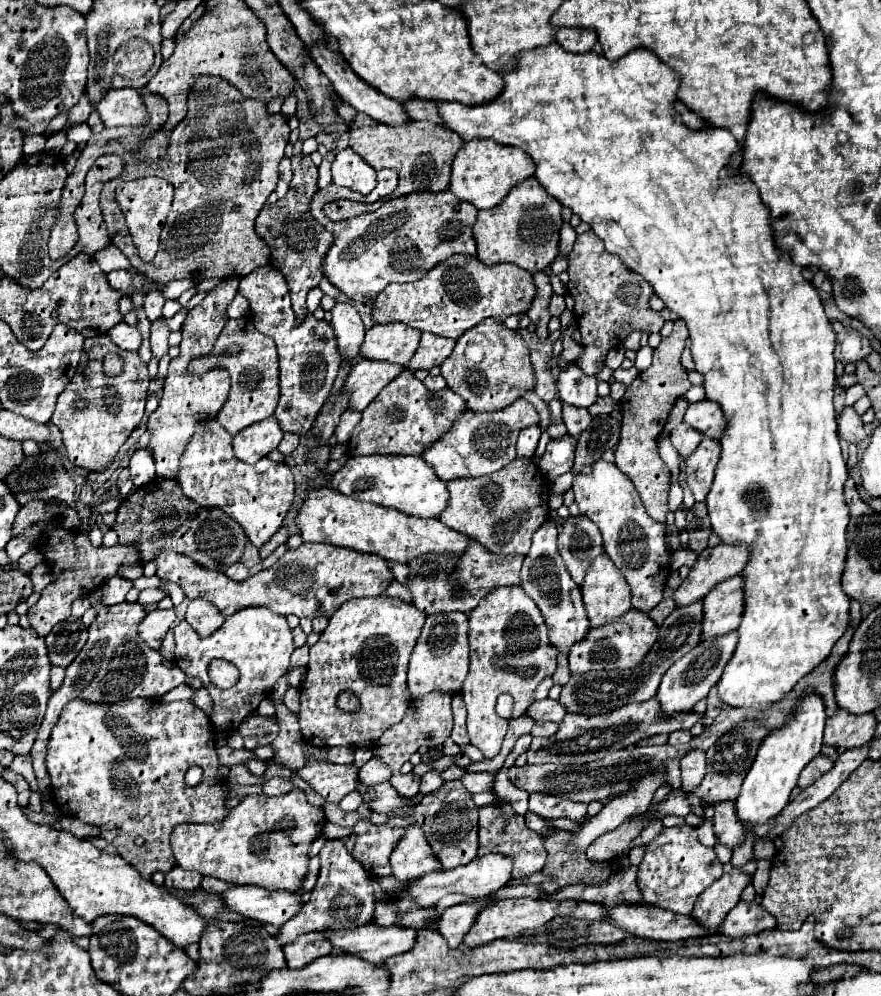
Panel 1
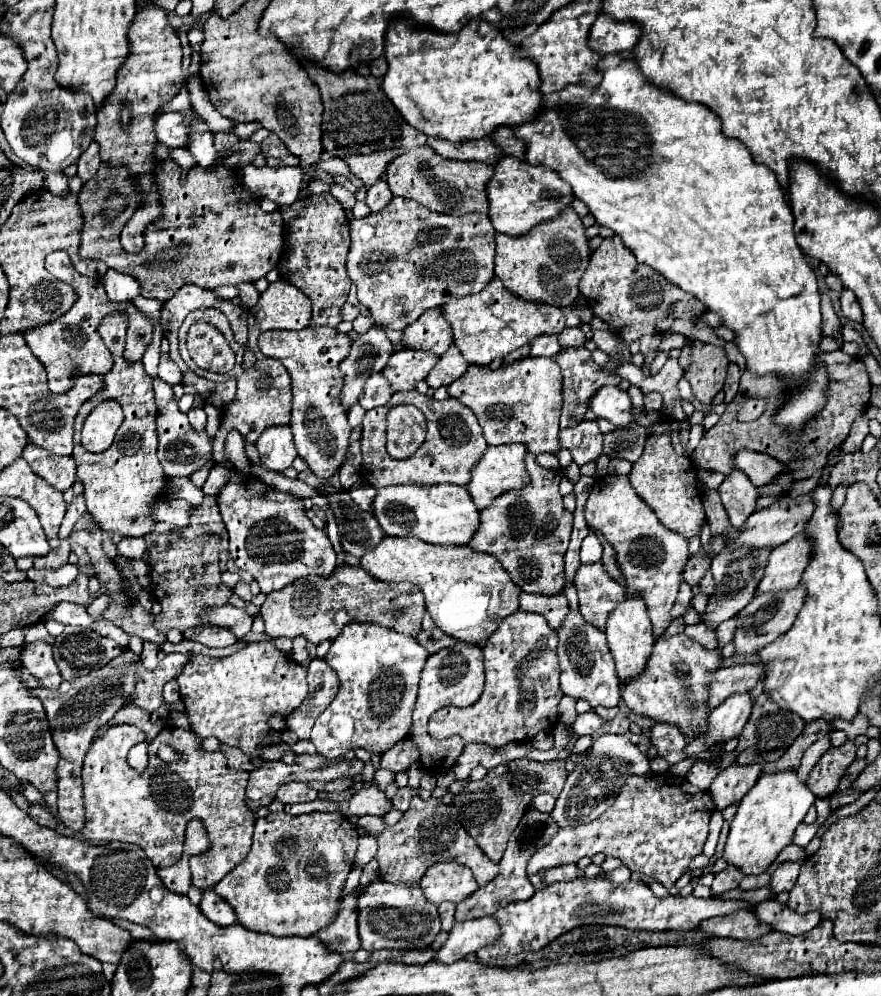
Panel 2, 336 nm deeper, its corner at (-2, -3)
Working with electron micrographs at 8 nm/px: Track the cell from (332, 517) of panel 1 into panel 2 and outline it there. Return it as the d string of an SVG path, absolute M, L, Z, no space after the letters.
M382 537L374 549L360 557L360 567L380 581L410 581L418 585L434 625L466 643L486 641L504 617L520 609L520 589L502 565L468 545L430 545L416 537Z

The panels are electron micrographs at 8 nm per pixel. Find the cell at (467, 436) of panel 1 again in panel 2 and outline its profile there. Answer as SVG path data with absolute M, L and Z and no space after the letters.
M506 443L506 445L488 445L488 449L482 453L482 459L472 467L470 471L470 483L466 485L474 505L478 509L484 509L490 505L490 501L498 495L502 495L508 489L518 489L528 483L528 473L524 467L524 455L526 445L522 443Z

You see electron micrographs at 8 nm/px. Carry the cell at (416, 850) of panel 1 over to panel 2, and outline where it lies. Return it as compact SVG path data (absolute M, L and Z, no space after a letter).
M434 863L420 879L420 889L430 903L440 905L444 901L458 903L466 899L470 893L474 893L474 889L478 889L478 883L466 865Z

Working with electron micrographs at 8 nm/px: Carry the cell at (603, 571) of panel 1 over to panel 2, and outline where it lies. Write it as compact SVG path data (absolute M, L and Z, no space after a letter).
M624 597L616 609L608 615L608 621L606 621L606 637L608 637L608 647L610 647L610 653L616 661L616 671L618 671L618 677L620 681L628 681L630 675L638 675L640 669L644 669L644 663L646 663L646 657L650 655L650 649L652 649L652 643L654 643L654 635L652 635L652 623L648 619L648 613L646 613L646 603L642 601L642 597Z

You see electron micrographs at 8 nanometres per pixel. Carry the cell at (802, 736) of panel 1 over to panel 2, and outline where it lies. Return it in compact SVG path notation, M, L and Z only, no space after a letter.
M796 769L762 773L750 789L736 811L734 821L730 823L730 835L724 849L724 859L730 865L736 865L746 875L760 875L766 867L778 857L778 853L790 845L794 829L802 823L806 811L816 801L814 793L808 789L808 783L800 781Z

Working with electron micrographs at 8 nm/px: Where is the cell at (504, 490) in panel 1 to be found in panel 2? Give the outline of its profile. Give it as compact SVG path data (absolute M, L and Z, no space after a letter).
M526 453L526 471L530 485L510 489L482 509L480 525L468 545L474 551L494 555L522 591L554 595L564 587L564 553L572 531L572 513L564 509L558 491L562 471L540 467L534 453Z

